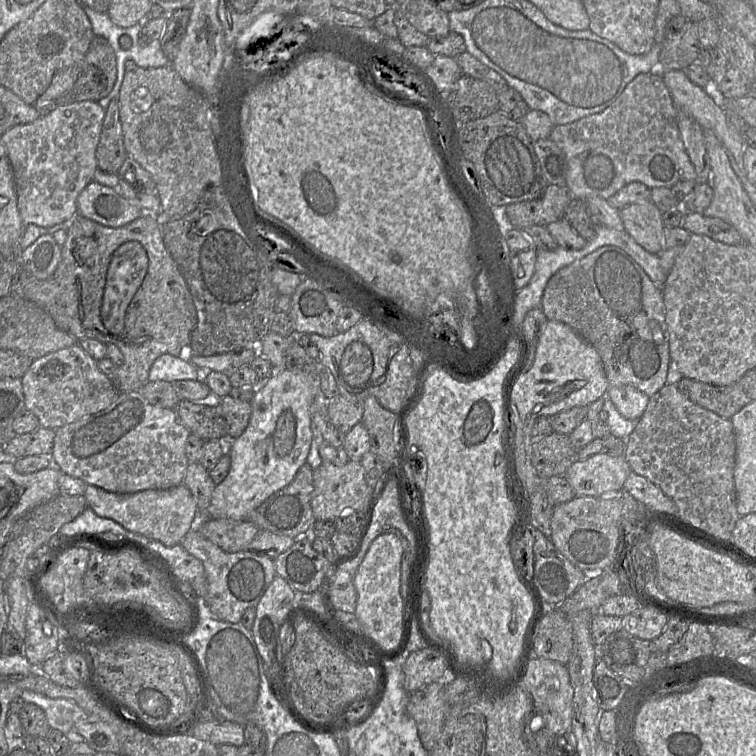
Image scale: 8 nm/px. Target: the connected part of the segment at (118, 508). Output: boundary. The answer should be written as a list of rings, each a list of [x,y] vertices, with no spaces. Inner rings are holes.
[[[87,484],[84,497],[87,506],[99,517],[112,519],[126,530],[168,547],[180,544],[182,538],[199,521],[195,498],[184,484],[165,490],[149,489],[130,494],[113,493]]]

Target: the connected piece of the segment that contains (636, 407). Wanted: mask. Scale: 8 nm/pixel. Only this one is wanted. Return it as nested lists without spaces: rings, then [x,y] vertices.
[[[610,386],[607,396],[627,419],[639,419],[649,402],[649,396],[633,386]]]

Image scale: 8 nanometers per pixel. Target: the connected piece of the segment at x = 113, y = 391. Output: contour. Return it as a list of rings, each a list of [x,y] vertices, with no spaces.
[[[78,343],[34,360],[22,376],[21,384],[25,408],[38,418],[41,427],[54,430],[106,409],[119,395],[114,381],[100,371],[97,360]]]

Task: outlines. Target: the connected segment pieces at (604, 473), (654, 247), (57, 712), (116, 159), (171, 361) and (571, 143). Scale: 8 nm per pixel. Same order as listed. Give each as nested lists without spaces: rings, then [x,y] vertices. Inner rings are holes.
[[[597,453],[585,460],[576,459],[564,474],[575,491],[576,497],[617,495],[622,492],[624,483],[631,472],[624,456],[611,456]]]
[[[651,201],[635,202],[619,209],[624,229],[645,250],[659,254],[663,250],[662,212]]]
[[[28,690],[23,691],[20,698],[27,704],[40,707],[50,728],[63,733],[70,744],[85,742],[85,739],[74,730],[74,725],[80,719],[85,719],[88,714],[73,700],[52,699]]]
[[[118,98],[106,109],[100,140],[96,150],[97,166],[107,173],[118,173],[128,156],[123,140]]]
[[[170,354],[159,356],[149,372],[149,381],[164,380],[175,382],[180,380],[205,381],[204,373],[186,358]]]
[[[661,69],[640,73],[627,84],[623,92],[617,99],[602,112],[588,115],[569,124],[556,125],[553,127],[549,137],[564,153],[567,162],[566,186],[568,187],[573,198],[587,199],[592,197],[610,198],[618,190],[631,182],[640,182],[648,188],[666,187],[672,188],[679,181],[697,180],[697,174],[680,137],[678,130],[678,108],[674,104],[668,88],[666,87]]]

